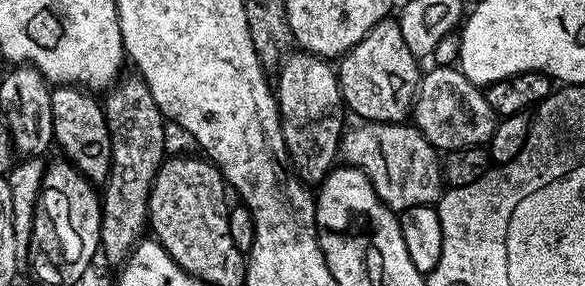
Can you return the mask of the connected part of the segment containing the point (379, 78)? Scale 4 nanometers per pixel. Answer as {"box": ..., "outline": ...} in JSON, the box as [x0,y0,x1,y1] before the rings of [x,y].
{"box":[343,17,422,125],"outline":[[[385,17],[374,24],[370,33],[366,33],[366,37],[362,37],[358,45],[354,45],[345,53],[348,63],[344,63],[343,92],[347,110],[352,110],[364,119],[373,119],[376,123],[382,123],[381,125],[404,123],[407,115],[409,118],[422,78],[422,70],[420,71],[419,65],[416,64],[419,63],[417,56],[412,55],[410,49],[406,49],[406,41],[402,41],[399,22],[392,20],[391,23],[390,20],[391,18]]]}

